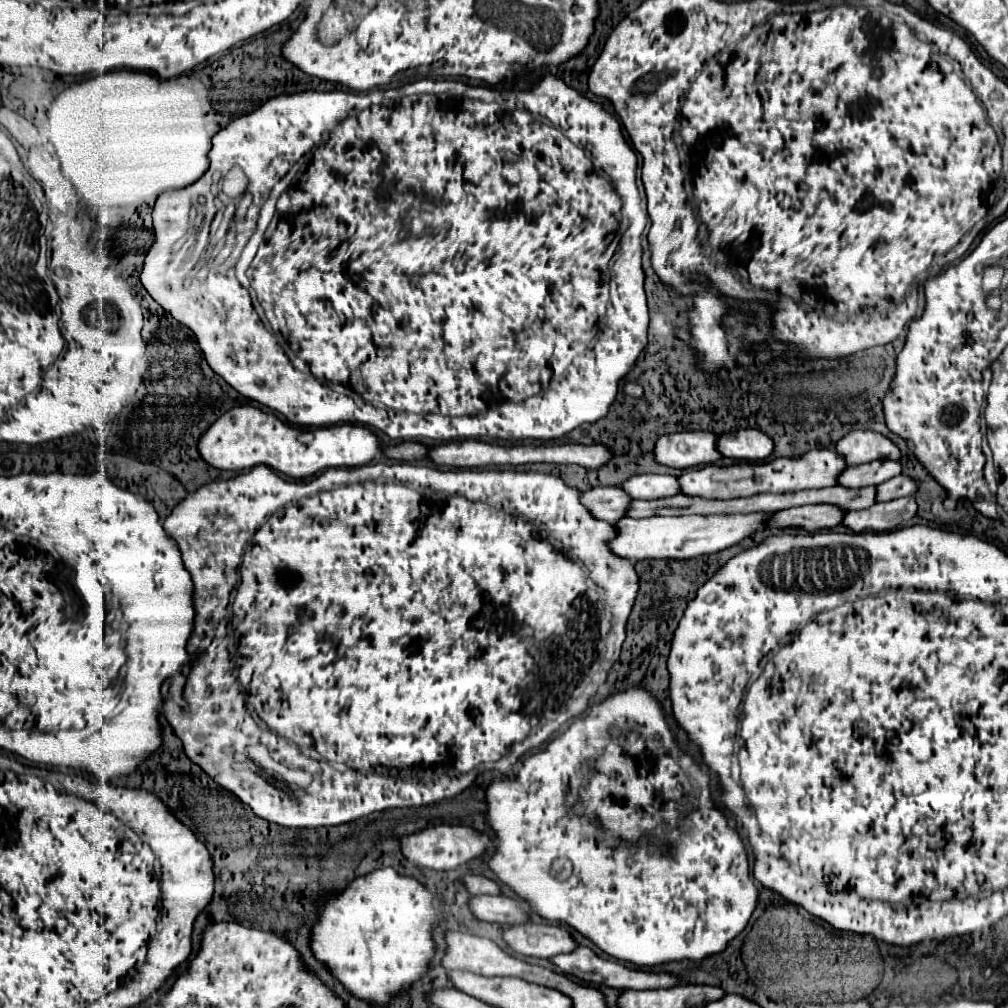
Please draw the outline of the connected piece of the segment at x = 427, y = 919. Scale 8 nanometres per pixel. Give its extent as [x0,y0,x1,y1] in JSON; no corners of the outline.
[312,867,440,1003]

